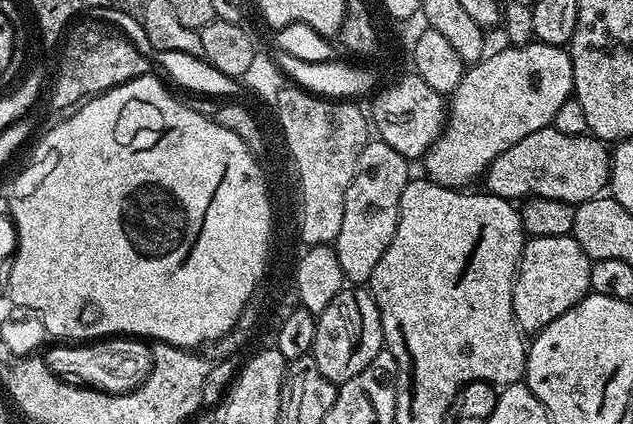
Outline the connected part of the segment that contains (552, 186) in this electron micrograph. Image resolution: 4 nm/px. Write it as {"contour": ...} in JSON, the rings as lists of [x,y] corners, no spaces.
{"contour":[[[549,126],[526,134],[510,150],[502,150],[484,172],[482,188],[489,196],[501,196],[513,202],[541,196],[575,206],[601,195],[611,178],[612,153],[605,141],[591,134],[562,134],[562,130]]]}

